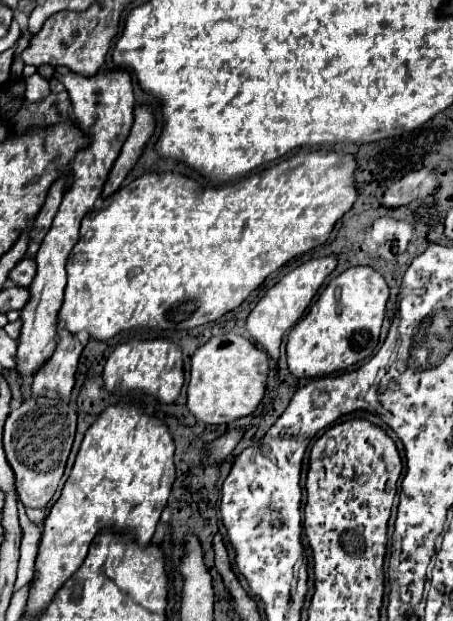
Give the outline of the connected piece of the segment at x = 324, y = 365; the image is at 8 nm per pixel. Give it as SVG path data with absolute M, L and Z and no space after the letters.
M351 267L331 279L311 311L291 329L287 337L287 365L293 377L313 379L343 371L369 359L379 345L389 287L379 271Z

